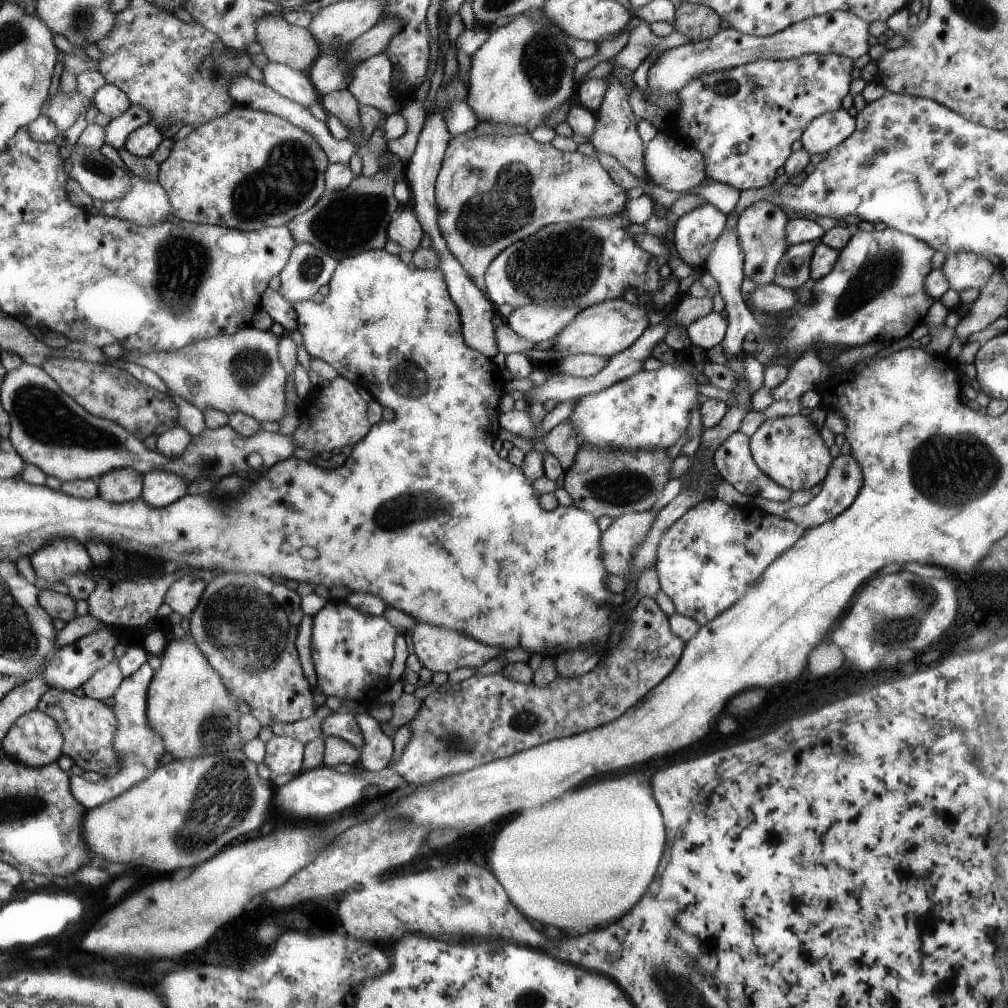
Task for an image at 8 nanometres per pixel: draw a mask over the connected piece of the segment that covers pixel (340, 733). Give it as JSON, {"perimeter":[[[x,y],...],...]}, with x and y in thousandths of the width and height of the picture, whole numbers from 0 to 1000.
{"perimeter":[[[338,704],[337,706],[326,706],[320,716],[318,724],[322,731],[338,731],[349,736],[354,742],[360,740],[360,728],[356,726],[356,715],[350,706]]]}

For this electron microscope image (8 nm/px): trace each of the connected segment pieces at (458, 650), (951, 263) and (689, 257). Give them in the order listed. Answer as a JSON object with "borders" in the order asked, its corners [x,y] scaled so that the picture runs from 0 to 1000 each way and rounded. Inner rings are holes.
{"borders":[[[[416,618],[409,625],[410,642],[421,661],[430,667],[449,667],[459,661],[474,663],[487,653],[492,652],[499,644],[486,642],[473,637],[466,631],[453,626],[446,626],[424,618]]],[[[955,250],[938,254],[938,260],[932,268],[941,284],[949,290],[957,286],[969,286],[972,289],[988,268],[978,254],[969,251]]],[[[697,201],[670,218],[668,244],[677,260],[688,268],[697,268],[709,237],[722,219],[722,214],[703,201]]]]}

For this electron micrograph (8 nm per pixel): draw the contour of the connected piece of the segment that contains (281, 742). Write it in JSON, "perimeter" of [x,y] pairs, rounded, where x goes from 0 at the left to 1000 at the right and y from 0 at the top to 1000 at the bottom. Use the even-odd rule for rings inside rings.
{"perimeter":[[[273,729],[264,738],[261,756],[273,769],[285,768],[294,770],[302,764],[302,748],[304,738],[289,730]]]}

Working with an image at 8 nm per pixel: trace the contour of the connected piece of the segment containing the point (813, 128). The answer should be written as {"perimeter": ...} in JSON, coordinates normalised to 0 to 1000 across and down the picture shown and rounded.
{"perimeter":[[[832,107],[813,113],[794,133],[793,145],[805,153],[819,153],[822,148],[836,141],[846,130],[847,117]]]}

